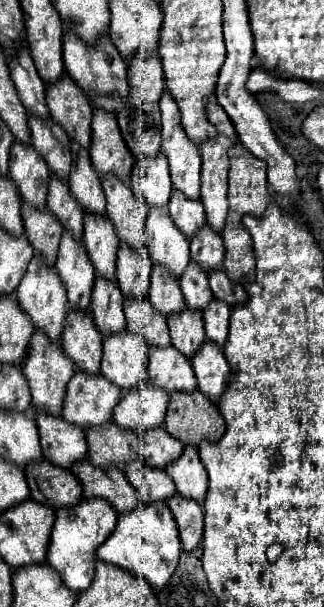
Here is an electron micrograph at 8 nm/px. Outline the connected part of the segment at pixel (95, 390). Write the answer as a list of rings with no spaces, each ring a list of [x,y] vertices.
[[[76,370],[66,386],[62,418],[82,428],[100,426],[112,418],[112,408],[118,404],[122,390],[112,386],[102,374]]]

